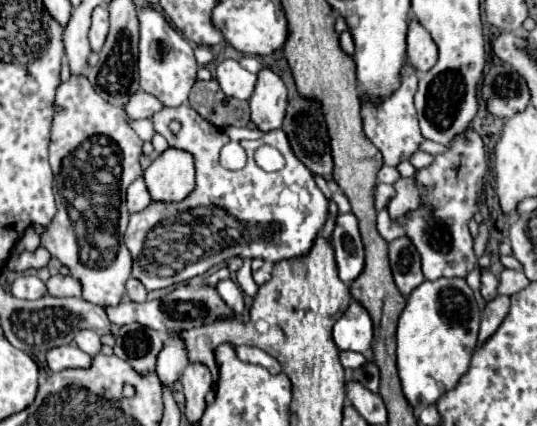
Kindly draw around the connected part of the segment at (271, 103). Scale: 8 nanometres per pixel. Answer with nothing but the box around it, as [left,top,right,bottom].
[250,67,288,131]

